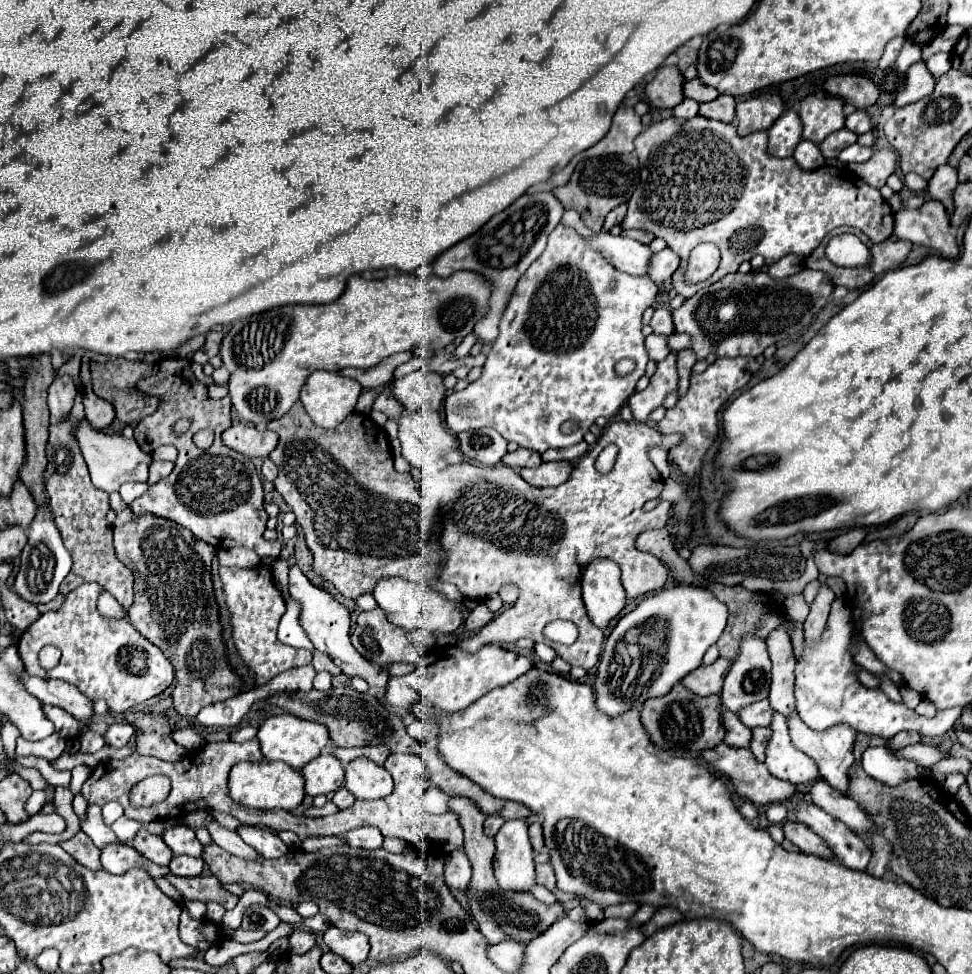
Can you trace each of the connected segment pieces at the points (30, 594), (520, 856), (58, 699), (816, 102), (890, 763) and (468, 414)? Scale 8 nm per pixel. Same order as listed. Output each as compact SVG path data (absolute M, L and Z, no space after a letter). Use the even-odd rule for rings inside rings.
M50 505L38 507L36 519L28 531L28 543L20 555L20 569L18 569L18 575L14 581L16 595L34 605L52 601L58 595L58 587L64 581L64 577L68 575L70 567L72 567L72 559L70 559L68 551L64 549L60 533L54 525L54 515L52 515Z
M524 819L506 821L494 837L496 853L494 853L494 875L504 891L530 891L536 885L534 873L534 849L528 841L528 825Z
M24 675L26 689L38 697L42 703L58 705L66 709L70 715L74 715L78 721L86 723L88 727L96 721L96 713L92 707L92 701L88 701L86 695L82 695L76 687L72 687L66 681L50 681L50 679L40 679L40 677L30 677Z
M808 95L800 107L800 119L804 125L802 139L820 143L826 135L844 127L844 101L838 97Z
M870 747L866 749L861 758L864 771L882 781L884 785L900 785L904 779L918 779L918 761L904 759L890 753L887 747Z
M558 225L550 235L548 235L548 245L544 249L544 253L528 267L528 271L520 277L518 285L516 285L516 291L512 295L499 324L499 334L496 340L492 343L492 351L488 353L488 359L486 359L482 377L474 383L470 383L464 391L454 391L446 397L446 403L444 403L444 413L446 413L446 425L448 429L452 429L454 433L462 433L462 431L468 431L468 429L482 429L482 427L492 427L496 429L506 441L516 441L520 447L524 449L530 449L530 451L536 451L536 453L544 453L548 449L562 449L562 447L572 447L576 443L582 441L584 433L590 429L590 425L598 419L598 417L614 417L620 407L626 403L626 399L634 393L636 389L636 381L644 375L644 369L646 369L646 363L648 363L648 353L646 353L646 347L644 347L644 335L642 335L642 313L644 309L652 307L654 301L656 301L656 295L658 295L658 287L656 283L652 283L652 279L648 277L632 277L632 275L626 275L622 271L616 271L616 267L608 265L608 261L600 255L600 251L594 251L588 241L578 235L576 229L572 227L566 227L566 225ZM622 359L632 359L636 363L636 369L628 375L616 375L616 369L614 365ZM564 421L578 421L578 431L570 433L570 435L564 435L560 431L560 425Z

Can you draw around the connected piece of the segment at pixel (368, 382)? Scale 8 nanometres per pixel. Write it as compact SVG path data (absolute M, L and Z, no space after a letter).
M404 351L404 353L396 353L390 355L388 359L382 359L378 365L370 367L370 369L342 369L340 373L344 377L356 379L364 389L376 389L382 387L386 383L392 381L394 369L406 361L410 361L414 357L414 351Z

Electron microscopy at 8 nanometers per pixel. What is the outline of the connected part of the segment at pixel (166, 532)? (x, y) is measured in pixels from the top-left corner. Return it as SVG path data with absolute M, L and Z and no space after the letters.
M120 493L110 495L110 507L116 511L114 521L114 547L118 559L136 573L134 581L134 603L128 609L128 621L156 647L160 647L166 659L174 665L176 671L176 687L172 693L174 707L178 715L196 717L200 709L236 697L244 691L244 679L236 673L226 657L226 641L224 629L220 623L218 601L212 585L212 559L216 557L216 549L208 547L208 543L200 543L186 527L172 523L170 519L160 519L156 515L136 515L132 519L132 511L122 501Z

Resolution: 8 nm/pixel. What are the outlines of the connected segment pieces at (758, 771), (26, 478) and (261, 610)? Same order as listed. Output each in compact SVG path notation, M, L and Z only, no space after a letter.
M720 743L716 747L720 759L714 763L714 769L726 777L730 777L734 791L740 797L750 799L754 805L772 805L772 803L784 803L786 799L796 795L796 785L782 781L782 779L774 779L774 775L770 775L770 771L764 767L764 763L758 763L752 755L752 751L748 749L736 749L736 747L728 747L726 743Z
M40 355L40 357L32 357L32 359L20 359L24 369L26 369L26 377L28 383L24 387L26 393L26 403L24 403L24 429L26 429L26 463L20 471L20 479L22 483L28 487L28 491L32 493L32 497L38 503L48 503L48 495L46 495L46 487L44 487L44 471L46 471L46 445L48 445L48 427L50 427L50 411L48 411L48 387L54 381L54 369L50 365L50 355Z
M258 565L256 569L236 569L236 567L220 567L220 577L224 583L226 603L232 615L234 625L234 643L238 653L242 655L244 663L250 665L254 671L256 685L268 683L272 677L276 677L282 671L288 671L292 667L308 665L312 661L312 651L308 649L294 649L290 645L284 645L278 641L276 631L280 617L286 611L282 593L278 591L272 571L268 567Z

